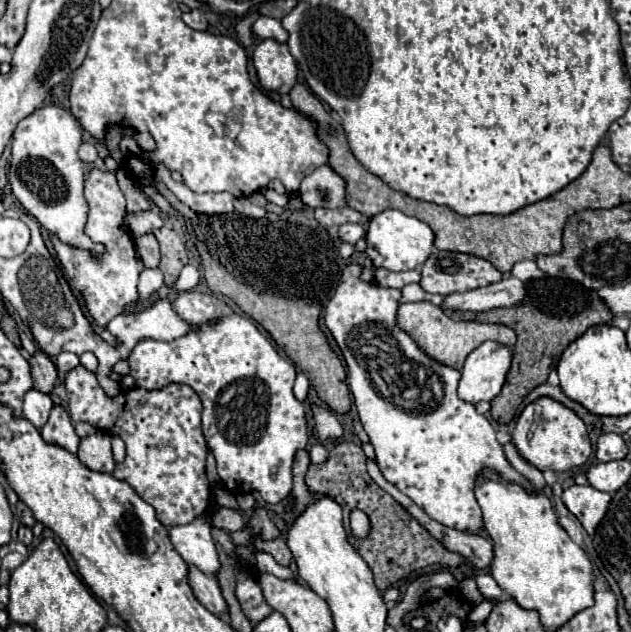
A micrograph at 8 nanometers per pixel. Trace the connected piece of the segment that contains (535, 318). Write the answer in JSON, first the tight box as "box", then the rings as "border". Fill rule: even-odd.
{"box":[453,278,613,424],"border":[[[541,278],[533,280],[533,286],[529,286],[527,296],[511,306],[511,308],[493,308],[489,312],[453,312],[453,320],[475,320],[475,322],[489,322],[489,324],[505,324],[515,330],[517,342],[513,346],[513,366],[509,370],[509,378],[497,394],[497,398],[491,400],[491,416],[493,420],[505,424],[511,422],[519,404],[523,398],[543,384],[549,376],[549,372],[557,366],[563,350],[579,338],[587,328],[597,324],[611,324],[613,314],[603,304],[603,300],[597,296],[595,290],[589,290],[577,282],[563,280],[563,278]]]}

